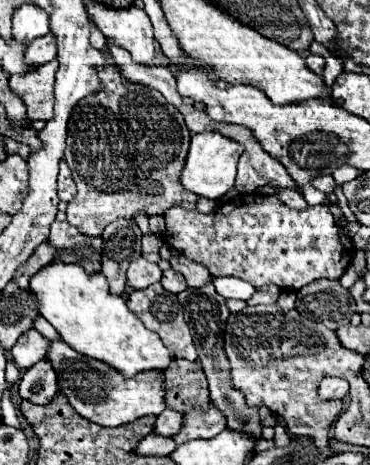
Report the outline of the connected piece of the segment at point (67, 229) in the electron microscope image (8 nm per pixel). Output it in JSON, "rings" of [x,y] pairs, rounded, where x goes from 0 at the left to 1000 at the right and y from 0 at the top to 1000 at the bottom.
{"rings":[[[146,475],[130,527],[157,544],[141,566],[211,566],[238,587],[270,583],[276,510],[216,505],[184,475]]]}

